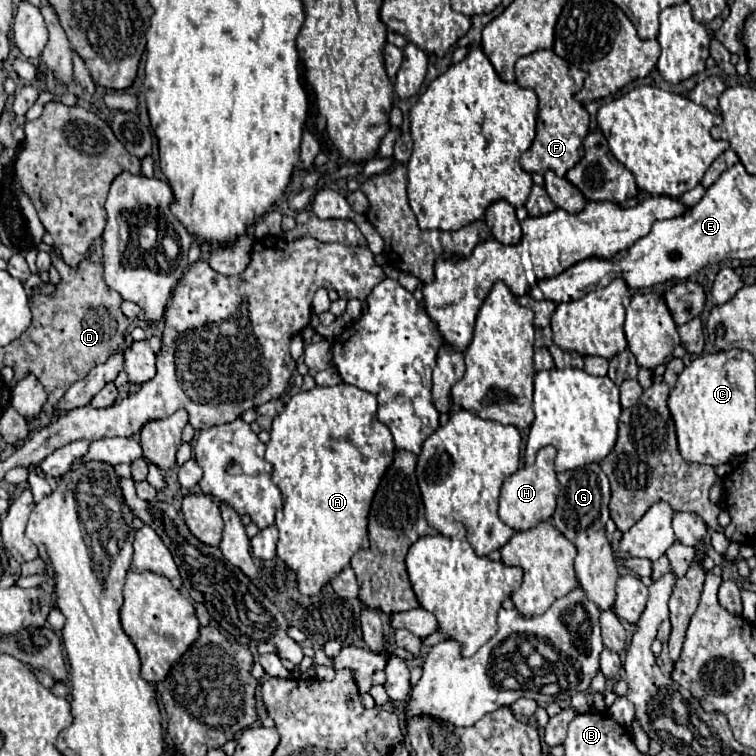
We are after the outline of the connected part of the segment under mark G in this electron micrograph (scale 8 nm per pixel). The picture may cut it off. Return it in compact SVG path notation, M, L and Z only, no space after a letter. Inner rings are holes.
M588 464L576 470L560 472L558 482L562 486L562 492L558 498L556 512L552 516L552 526L558 528L578 548L578 556L574 564L578 586L584 590L586 598L592 600L600 610L608 610L614 606L616 580L620 578L614 550L604 536L606 534L604 524L610 518L608 516L608 502L610 502L608 478L598 464Z

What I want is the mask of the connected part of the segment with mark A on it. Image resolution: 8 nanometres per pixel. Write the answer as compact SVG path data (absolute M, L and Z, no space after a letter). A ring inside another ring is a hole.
M336 384L336 386L316 386L308 392L298 392L290 398L290 402L286 404L284 412L280 416L274 418L274 424L272 424L272 432L270 432L270 442L266 444L266 460L274 466L272 470L272 482L280 488L282 496L284 496L284 510L280 516L276 516L276 528L280 532L280 540L278 540L278 552L276 556L290 568L296 572L296 582L298 582L298 590L304 594L304 596L314 596L318 594L336 574L340 574L340 570L344 570L348 564L350 564L350 558L362 550L362 548L368 548L368 512L370 512L370 506L372 506L372 498L374 498L374 492L376 488L380 486L380 480L384 476L384 472L388 470L388 466L392 464L392 458L394 458L394 442L392 442L392 434L390 430L376 418L376 410L378 410L378 400L374 394L370 392L364 392L356 386L350 386L350 384Z

